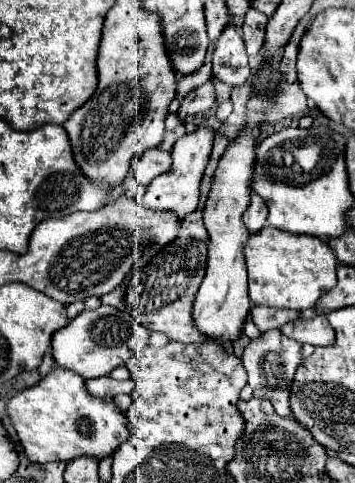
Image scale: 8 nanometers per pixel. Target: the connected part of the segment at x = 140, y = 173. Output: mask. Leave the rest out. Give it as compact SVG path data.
M148 149L132 161L132 173L140 185L148 185L160 173L166 173L172 165L172 157L160 149Z

